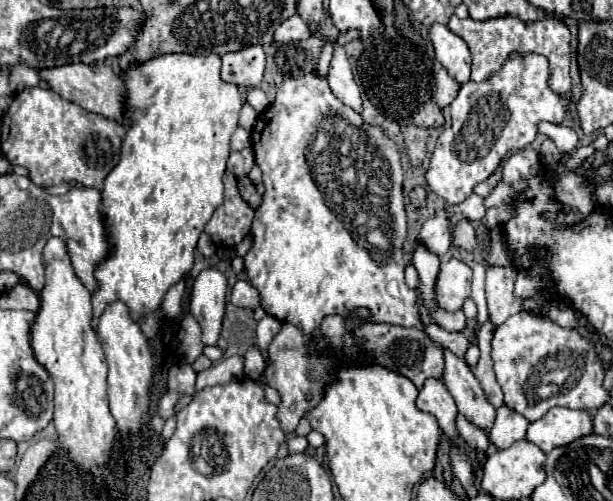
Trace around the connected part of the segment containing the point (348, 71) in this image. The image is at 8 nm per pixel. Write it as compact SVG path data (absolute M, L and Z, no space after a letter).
M340 44L334 46L334 60L329 66L328 84L332 94L348 104L352 110L362 112L362 100L360 100L360 90L356 86L356 81L352 78L352 67L347 59L346 52Z

